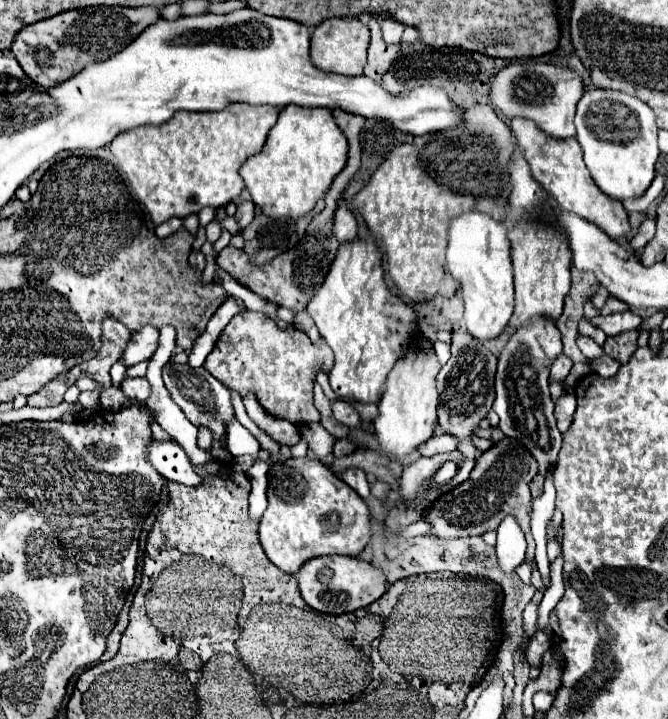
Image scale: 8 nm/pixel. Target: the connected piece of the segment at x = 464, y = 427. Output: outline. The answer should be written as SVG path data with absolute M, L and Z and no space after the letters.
M455 331L451 339L451 359L441 367L437 375L437 391L439 391L439 407L437 407L437 419L439 427L447 433L457 437L457 451L461 451L465 457L477 459L479 451L473 445L475 429L479 427L479 421L485 419L487 411L493 405L495 379L497 369L497 357L479 341L475 341L467 331Z

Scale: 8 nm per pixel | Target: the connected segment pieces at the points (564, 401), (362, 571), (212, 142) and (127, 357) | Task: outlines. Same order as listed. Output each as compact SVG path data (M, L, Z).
M565 393L557 405L555 405L555 419L557 419L557 427L561 433L565 433L573 421L573 413L577 408L577 400L574 394Z
M341 555L313 557L295 573L295 579L299 581L303 601L311 609L333 615L367 607L387 591L385 575L377 567L359 557L341 557Z
M231 103L231 105L227 105L225 109L215 111L215 113L187 113L187 111L177 111L167 123L163 123L163 125L159 125L159 127L155 127L155 125L143 125L143 127L135 127L135 129L131 129L131 131L119 133L119 135L111 141L109 149L111 149L111 153L115 155L115 159L119 161L121 171L123 171L123 173L127 175L127 179L131 181L131 185L133 185L137 197L139 197L141 203L147 207L147 211L149 211L153 223L159 225L159 223L163 223L163 221L167 221L167 219L171 219L171 217L187 217L187 215L191 215L191 213L199 213L203 207L219 209L219 207L231 203L235 197L239 197L239 193L241 193L243 187L245 187L243 179L239 177L239 167L243 165L243 161L245 161L247 157L257 155L257 153L263 149L265 139L267 139L267 133L271 131L273 123L277 123L277 117L279 117L279 109L277 109L277 107L271 107L271 105L249 105L249 103Z
M145 325L143 329L133 333L133 337L131 337L131 341L129 341L129 345L127 345L127 349L125 349L121 359L125 361L125 365L131 367L131 365L135 365L139 361L149 359L155 353L157 345L159 345L159 331L157 331L157 327Z

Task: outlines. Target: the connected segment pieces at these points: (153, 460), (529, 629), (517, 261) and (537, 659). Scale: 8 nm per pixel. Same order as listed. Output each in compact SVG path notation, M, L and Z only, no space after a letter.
M151 439L147 443L147 457L149 463L159 471L159 475L169 481L177 481L183 485L197 485L201 481L191 467L189 455L185 455L183 447L179 447L179 443L173 443L173 439Z
M529 603L523 611L523 629L527 633L527 639L533 637L533 633L537 631L537 605L535 603Z
M521 223L513 225L509 231L511 239L511 259L515 271L515 311L509 321L509 329L517 331L523 323L529 323L533 317L547 317L551 321L559 319L563 311L563 297L571 289L571 251L567 241L555 227L547 227L545 223Z
M538 630L530 640L526 651L526 659L531 667L542 666L542 657L551 647L551 643L547 639L544 632Z

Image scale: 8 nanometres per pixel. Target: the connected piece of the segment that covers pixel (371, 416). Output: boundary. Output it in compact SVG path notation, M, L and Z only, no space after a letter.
M356 402L356 410L359 412L362 420L371 420L373 421L377 417L378 404L363 404L361 402Z

